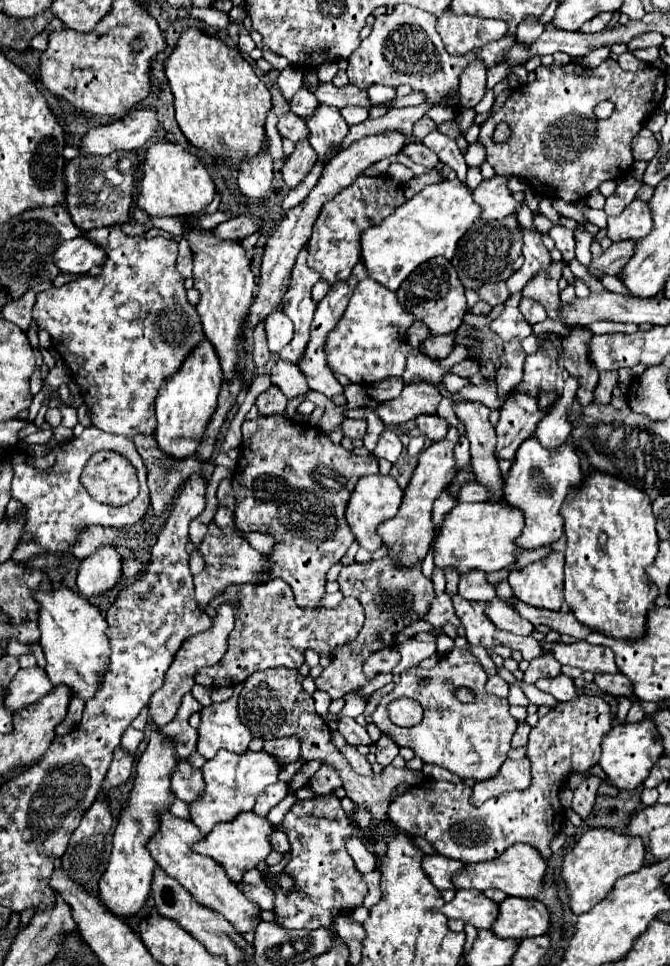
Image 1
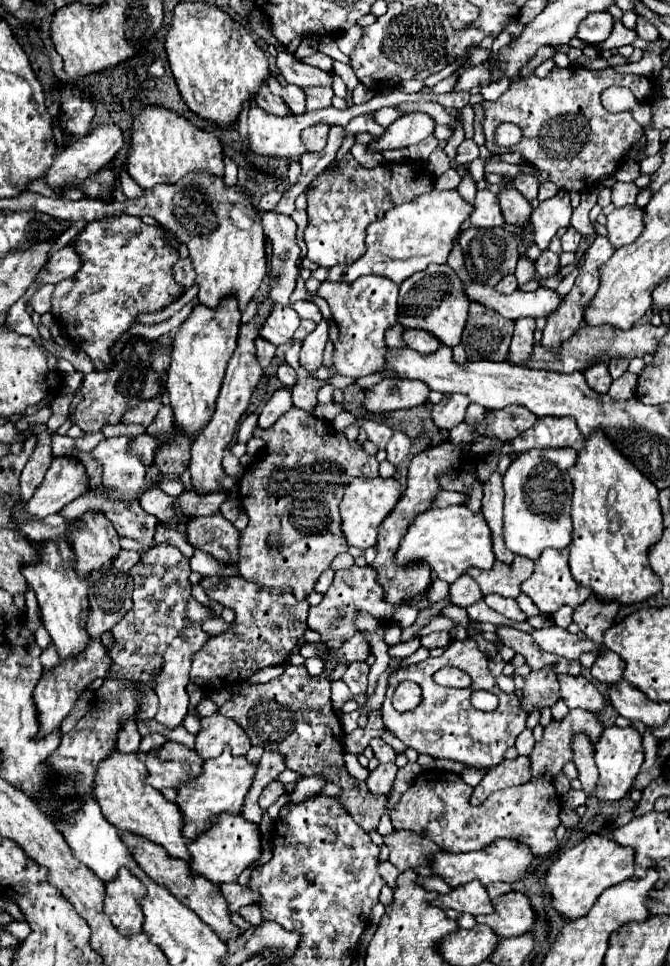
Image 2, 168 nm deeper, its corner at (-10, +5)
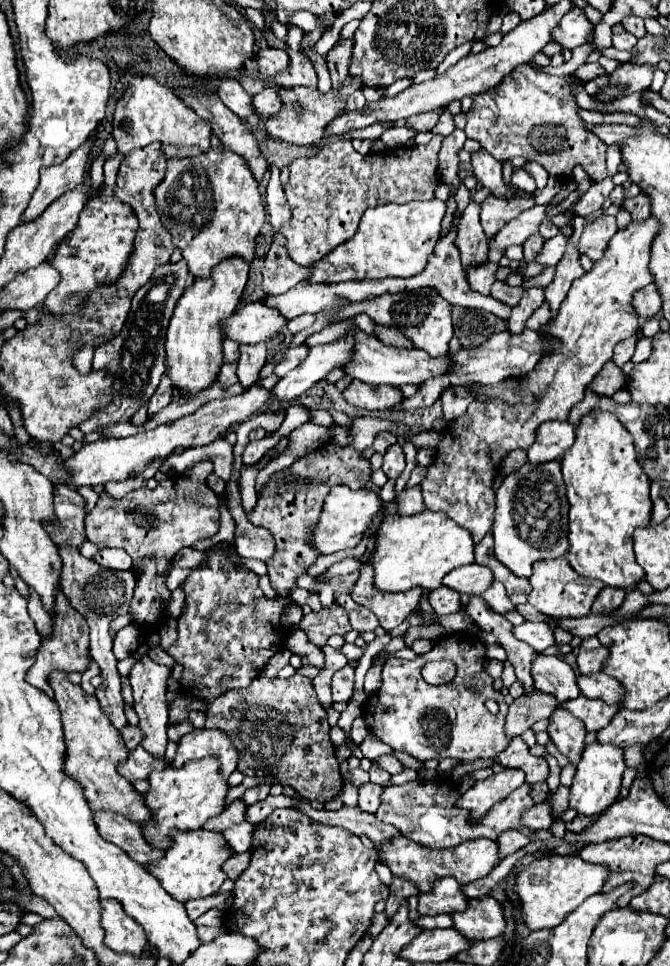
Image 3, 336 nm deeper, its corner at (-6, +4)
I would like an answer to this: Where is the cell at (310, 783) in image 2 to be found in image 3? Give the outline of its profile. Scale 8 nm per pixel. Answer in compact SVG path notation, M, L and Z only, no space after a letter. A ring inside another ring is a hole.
M268 796L266 800L260 800L260 802L256 802L256 804L252 804L252 806L248 806L246 808L246 822L250 822L250 824L258 824L258 822L262 822L262 820L266 820L276 808L292 808L292 806L296 806L300 800L294 800L294 798L288 798L288 796Z

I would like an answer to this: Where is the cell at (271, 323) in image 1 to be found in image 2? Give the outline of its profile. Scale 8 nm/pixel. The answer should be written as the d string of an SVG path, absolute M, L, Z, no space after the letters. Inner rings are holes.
M276 303L274 311L266 319L266 325L262 325L260 337L264 337L274 345L284 345L292 341L292 335L298 329L298 325L300 325L298 313L292 307Z

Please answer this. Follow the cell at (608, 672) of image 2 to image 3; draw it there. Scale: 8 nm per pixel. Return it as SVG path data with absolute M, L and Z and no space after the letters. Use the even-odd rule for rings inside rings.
M596 636L584 638L582 644L580 644L580 652L578 652L578 670L580 670L580 674L592 674L592 672L602 670L602 664L606 662L608 656L610 654L608 654L606 646L602 646Z

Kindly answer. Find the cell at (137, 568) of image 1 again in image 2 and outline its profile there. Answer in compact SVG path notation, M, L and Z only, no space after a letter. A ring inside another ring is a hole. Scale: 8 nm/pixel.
M122 549L122 551L118 553L116 561L114 561L114 567L116 567L116 569L120 569L120 571L130 571L138 561L140 561L140 553Z

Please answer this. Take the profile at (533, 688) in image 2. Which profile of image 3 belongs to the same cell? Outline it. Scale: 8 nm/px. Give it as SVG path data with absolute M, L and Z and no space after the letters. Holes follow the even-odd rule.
M538 690L534 694L522 694L520 698L514 700L514 704L508 710L506 716L506 736L508 738L518 738L522 732L532 728L536 720L548 718L550 712L556 708L556 700L550 698L550 694L540 694Z

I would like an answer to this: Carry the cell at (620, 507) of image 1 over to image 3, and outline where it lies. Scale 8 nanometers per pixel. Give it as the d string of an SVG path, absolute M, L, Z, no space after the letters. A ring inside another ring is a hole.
M592 410L578 422L576 442L564 454L560 466L562 466L562 476L564 476L564 484L566 484L568 504L570 504L570 512L568 512L570 548L566 552L566 560L580 576L602 580L606 586L614 586L614 588L634 588L644 578L644 570L634 558L632 532L638 526L650 524L652 502L650 502L650 494L648 494L650 480L636 460L630 432L618 422L618 418L614 418L614 414L602 412L602 410Z

